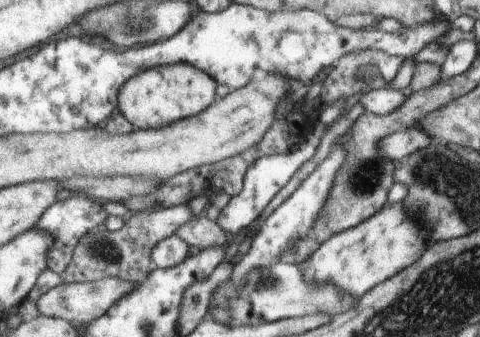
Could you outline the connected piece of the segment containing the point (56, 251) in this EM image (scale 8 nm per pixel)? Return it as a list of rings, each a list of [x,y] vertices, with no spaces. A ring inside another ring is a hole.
[[[74,194],[69,199],[57,202],[52,206],[36,226],[55,238],[55,243],[52,245],[48,257],[48,268],[59,275],[66,272],[74,260],[77,246],[82,238],[90,231],[104,227],[108,215],[103,202],[99,202],[86,194]]]

